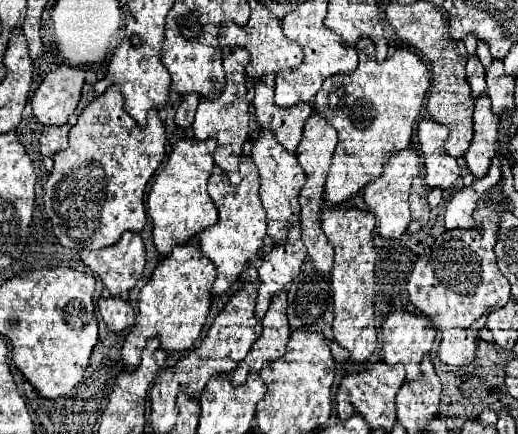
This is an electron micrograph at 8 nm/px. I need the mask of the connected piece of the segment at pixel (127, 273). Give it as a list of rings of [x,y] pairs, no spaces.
[[[126,231],[118,243],[98,251],[82,249],[80,257],[104,281],[108,293],[118,297],[130,291],[142,277],[144,241],[138,233]]]

